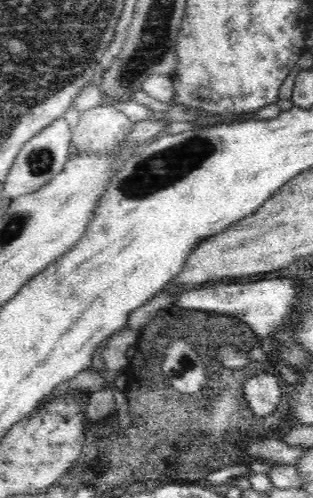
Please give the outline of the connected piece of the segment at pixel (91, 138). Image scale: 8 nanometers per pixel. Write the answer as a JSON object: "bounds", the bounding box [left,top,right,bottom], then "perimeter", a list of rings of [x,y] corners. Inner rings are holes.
{"bounds":[71,105,133,155],"perimeter":[[[100,105],[90,110],[81,111],[79,122],[75,128],[71,128],[72,142],[80,153],[100,153],[100,155],[109,155],[112,151],[119,148],[119,144],[124,142],[127,135],[130,134],[133,122],[113,105]]]}

